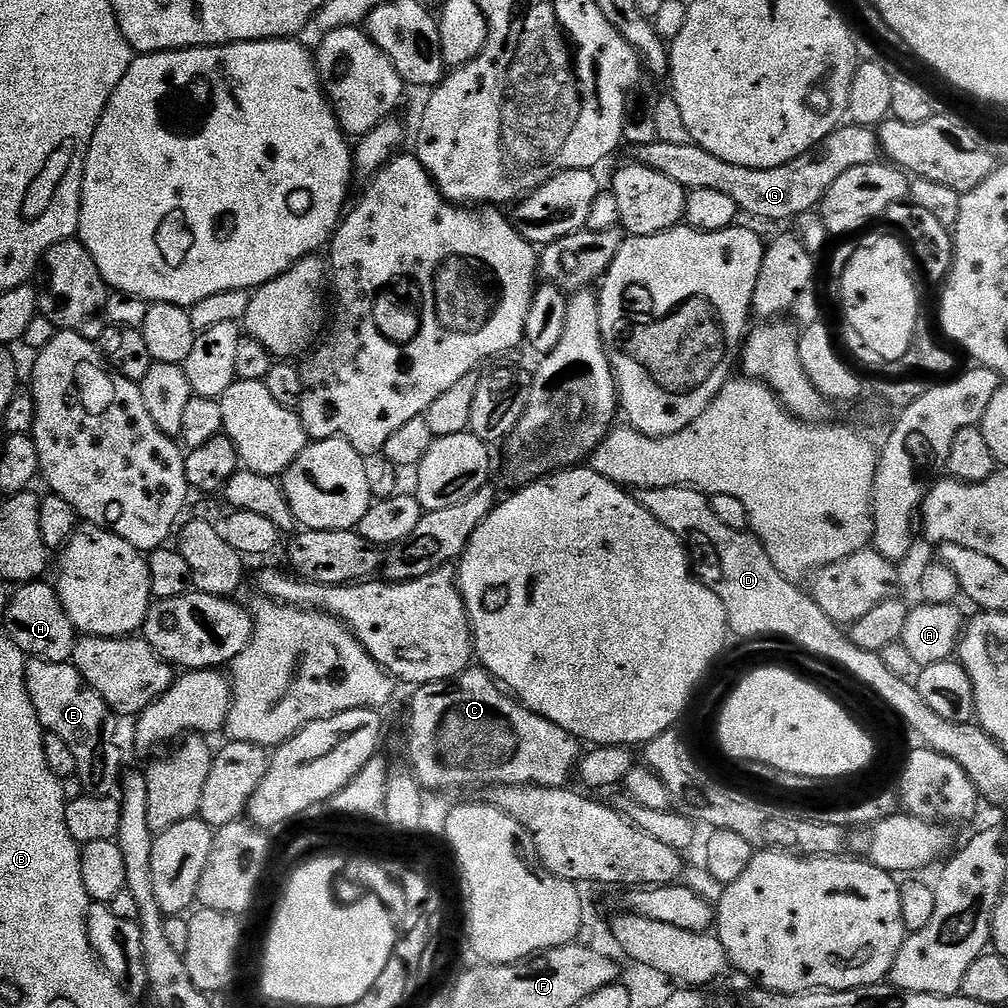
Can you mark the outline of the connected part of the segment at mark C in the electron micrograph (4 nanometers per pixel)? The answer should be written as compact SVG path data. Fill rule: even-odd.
M470 666L461 676L454 680L439 680L433 684L421 684L415 689L412 696L412 705L408 708L408 729L404 732L404 752L408 755L408 760L412 763L411 771L417 780L420 781L420 787L425 790L431 788L472 788L475 784L488 784L487 786L503 786L505 788L514 788L517 786L535 786L538 788L567 788L577 771L580 757L582 755L581 741L571 736L562 726L554 726L546 718L534 714L530 709L521 704L515 696L509 694L501 685L497 684L489 672L485 672L479 666Z

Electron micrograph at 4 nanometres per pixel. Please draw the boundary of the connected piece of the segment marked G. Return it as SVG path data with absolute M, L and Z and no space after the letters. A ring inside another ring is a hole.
M851 122L835 128L822 142L815 144L806 154L794 158L794 162L786 162L782 166L774 166L770 170L754 170L746 166L734 166L730 162L722 162L722 158L714 158L706 150L702 150L691 142L675 144L672 140L656 139L653 144L636 148L635 163L645 164L666 178L674 178L678 186L686 190L718 190L734 198L737 209L748 216L757 216L760 220L795 221L796 217L819 209L826 190L846 174L846 170L854 170L854 166L866 166L877 163L881 159L880 142L877 133L870 128L861 128Z

